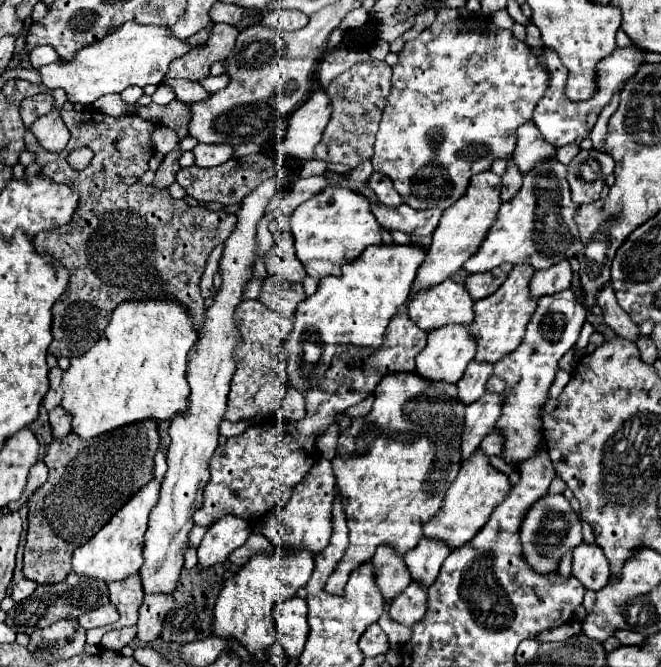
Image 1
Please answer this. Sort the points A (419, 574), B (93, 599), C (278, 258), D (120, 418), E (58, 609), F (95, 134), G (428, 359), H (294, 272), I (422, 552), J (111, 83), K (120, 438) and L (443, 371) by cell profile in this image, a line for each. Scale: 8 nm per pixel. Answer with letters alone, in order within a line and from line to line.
A I
B E
C H
D
F
G L
J
K

